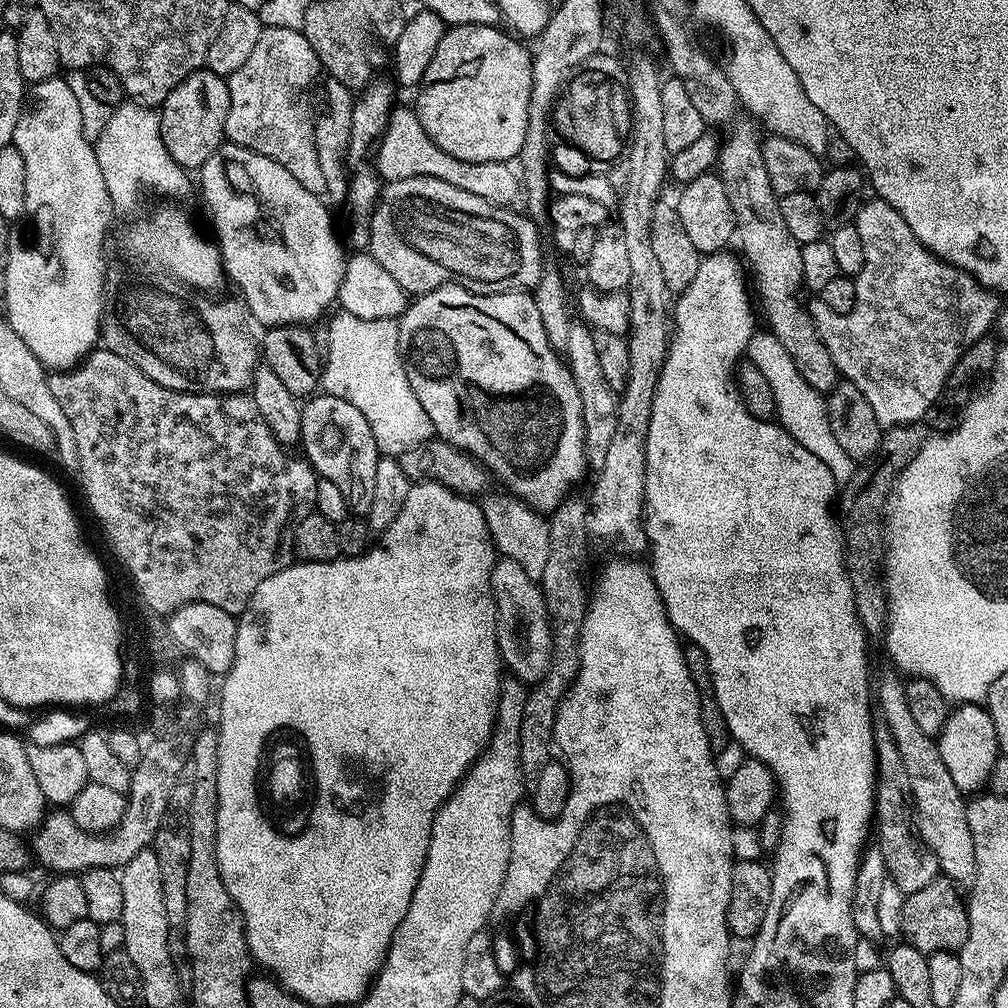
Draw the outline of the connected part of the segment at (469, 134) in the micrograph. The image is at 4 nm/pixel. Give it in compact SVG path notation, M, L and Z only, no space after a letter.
M458 24L449 27L438 42L438 50L434 50L434 58L430 62L430 66L426 66L423 84L419 85L418 91L415 93L417 96L414 111L422 122L422 130L426 130L428 137L442 150L446 150L446 154L450 154L462 162L512 162L519 157L522 142L526 142L526 124L530 110L530 86L532 85L532 53L527 47L523 48L519 44L521 41L515 35L507 36L506 33L499 32L500 30L499 27L491 24Z

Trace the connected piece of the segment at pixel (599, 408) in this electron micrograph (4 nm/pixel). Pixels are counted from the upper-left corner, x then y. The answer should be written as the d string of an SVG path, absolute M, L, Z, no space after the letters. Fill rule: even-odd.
M574 322L570 326L570 339L566 341L566 363L574 384L578 386L578 396L582 398L582 426L584 427L584 449L589 469L599 470L606 462L606 453L610 441L614 439L614 426L618 423L617 389L606 382L606 374L602 374L602 366L598 362L598 350L594 350L594 332L583 322Z

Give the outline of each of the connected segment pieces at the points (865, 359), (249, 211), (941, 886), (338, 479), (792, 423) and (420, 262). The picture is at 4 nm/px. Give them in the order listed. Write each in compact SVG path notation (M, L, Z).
M872 198L872 201L870 200L861 203L854 221L858 235L862 237L864 249L866 250L866 262L862 262L862 270L854 278L856 282L854 309L846 315L834 314L818 298L812 299L813 301L811 303L808 302L806 307L812 316L813 323L817 325L817 335L820 335L823 344L830 351L831 360L836 363L837 373L847 383L856 387L862 394L862 398L866 398L866 402L870 402L870 407L874 410L874 418L878 418L881 429L887 430L890 428L899 428L901 424L915 424L923 421L924 415L931 408L937 407L938 401L949 387L952 372L956 368L956 363L961 352L965 352L967 348L972 347L974 342L985 339L993 331L1002 300L991 288L982 287L969 272L963 272L962 269L955 268L952 264L947 264L941 256L934 255L922 242L918 242L918 238L914 238L914 230L910 230L910 226L906 226L902 214L898 214L898 210L894 210L894 206L890 206L886 201L879 198Z
M231 142L221 144L217 152L210 154L208 161L198 169L198 176L200 176L200 188L204 191L204 208L208 211L209 222L212 223L213 233L211 232L211 235L214 237L216 247L220 250L220 257L224 263L227 279L231 283L233 280L240 287L241 293L239 292L239 295L242 297L245 306L248 307L248 313L251 314L253 321L257 325L267 326L268 328L281 328L284 324L308 326L319 321L325 315L323 312L331 304L335 305L337 303L342 278L344 277L344 261L346 259L345 245L342 243L341 237L340 240L336 237L336 228L332 225L331 214L328 213L329 205L320 196L310 194L310 190L306 190L306 186L300 185L298 178L294 178L294 174L290 174L290 170L286 170L286 166L278 166L278 162L274 162L254 150L243 148Z
M938 874L914 894L900 900L900 930L903 947L926 957L960 955L968 937L968 914L965 901L955 892L956 884L951 875Z
M327 394L313 395L301 407L300 417L302 452L317 477L338 486L353 517L367 517L370 502L374 502L374 477L378 475L378 462L382 455L374 442L370 422L366 422L366 418L362 418L360 411L350 406L350 402Z
M771 332L753 333L746 354L749 361L758 366L758 370L762 371L766 382L770 384L770 390L774 393L776 416L780 426L787 430L794 439L800 436L797 442L804 440L802 446L816 444L816 440L824 440L824 436L828 436L830 427L827 403L821 393L814 391L810 384L802 378L802 374L798 373L794 360L790 354L786 353L786 348L778 342L776 336Z
M415 176L414 178L402 178L401 180L389 180L380 189L380 200L376 204L376 209L372 215L372 225L370 226L370 242L367 251L402 286L409 294L423 294L434 290L443 284L460 284L466 290L477 292L478 294L494 294L495 292L515 292L517 290L532 290L545 274L546 265L540 257L540 236L536 233L537 221L527 215L519 216L508 206L491 204L486 202L486 198L478 198L478 194L470 194L470 190L462 190L458 186L450 186L450 182L442 182L438 178L429 176Z

